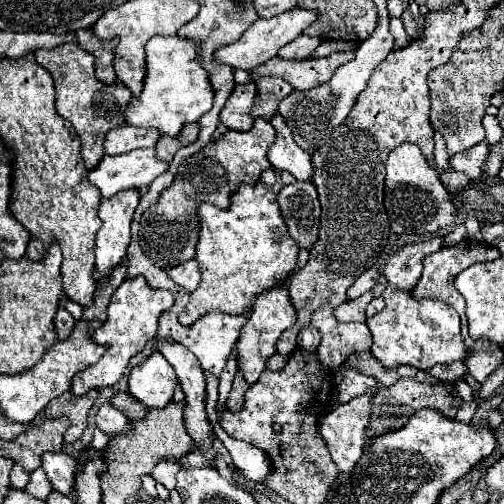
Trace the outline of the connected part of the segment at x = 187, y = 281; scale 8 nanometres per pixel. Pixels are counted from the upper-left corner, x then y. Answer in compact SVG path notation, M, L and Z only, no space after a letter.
M192 259L192 261L186 261L182 265L176 265L174 269L170 269L170 279L184 287L186 291L194 291L200 283L200 271L198 271L198 263Z

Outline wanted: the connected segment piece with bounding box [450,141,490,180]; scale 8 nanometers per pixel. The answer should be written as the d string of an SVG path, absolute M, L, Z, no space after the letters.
M482 141L472 149L453 155L450 163L454 169L468 175L470 180L475 180L482 175L482 167L486 163L488 153L490 153L490 147L486 141Z

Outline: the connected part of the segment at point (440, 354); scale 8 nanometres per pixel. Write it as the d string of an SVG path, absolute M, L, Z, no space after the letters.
M388 285L382 297L386 309L368 319L366 325L374 337L372 353L384 367L412 365L426 371L438 363L452 363L466 355L468 349L460 337L460 317L454 309L434 299L414 301L410 291L400 291L394 285Z

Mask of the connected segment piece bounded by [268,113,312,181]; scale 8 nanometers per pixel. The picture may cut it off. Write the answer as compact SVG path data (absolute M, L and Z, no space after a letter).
M278 113L272 117L272 125L276 129L276 141L268 149L268 159L272 167L280 171L290 171L300 181L310 181L312 177L312 159L304 153L292 139L290 127L286 125L284 117Z

